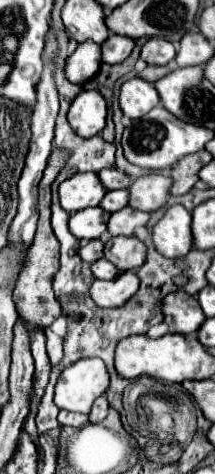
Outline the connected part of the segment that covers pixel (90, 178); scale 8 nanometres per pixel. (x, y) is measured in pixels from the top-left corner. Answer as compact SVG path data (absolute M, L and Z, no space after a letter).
M83 172L83 174L73 174L65 182L61 182L59 200L61 206L69 210L69 214L73 214L89 206L99 206L105 192L107 190L95 172Z

